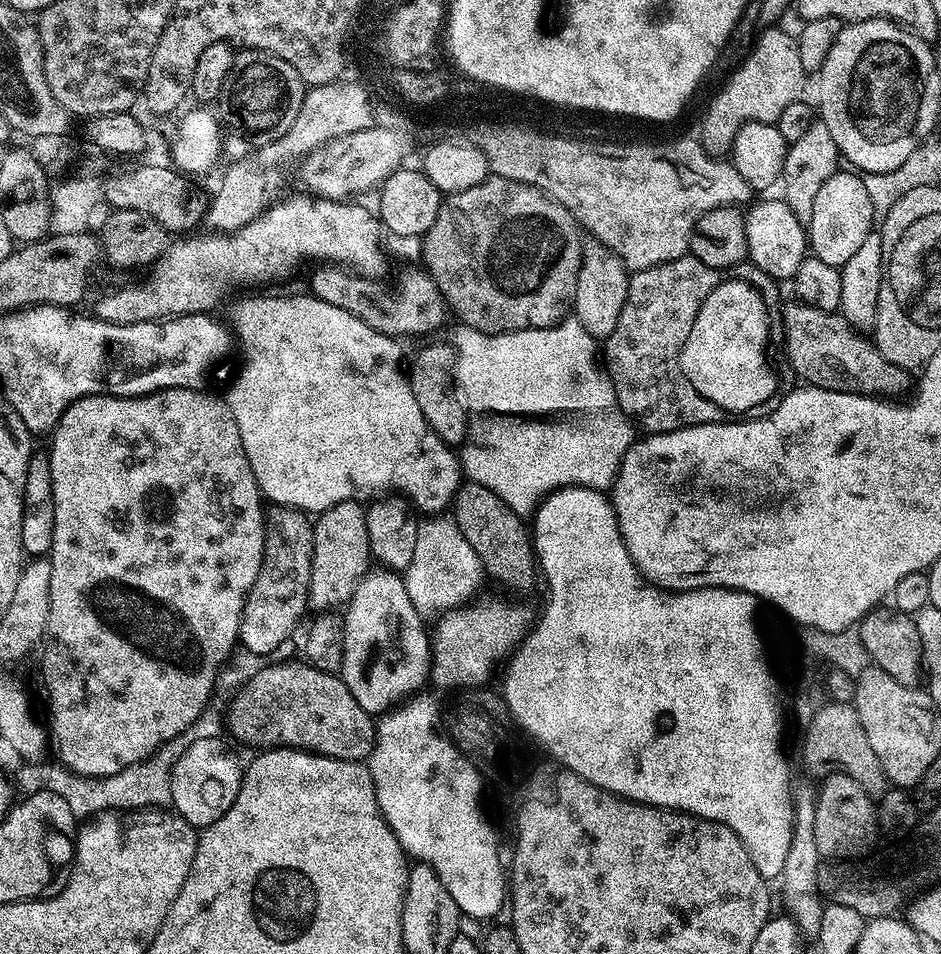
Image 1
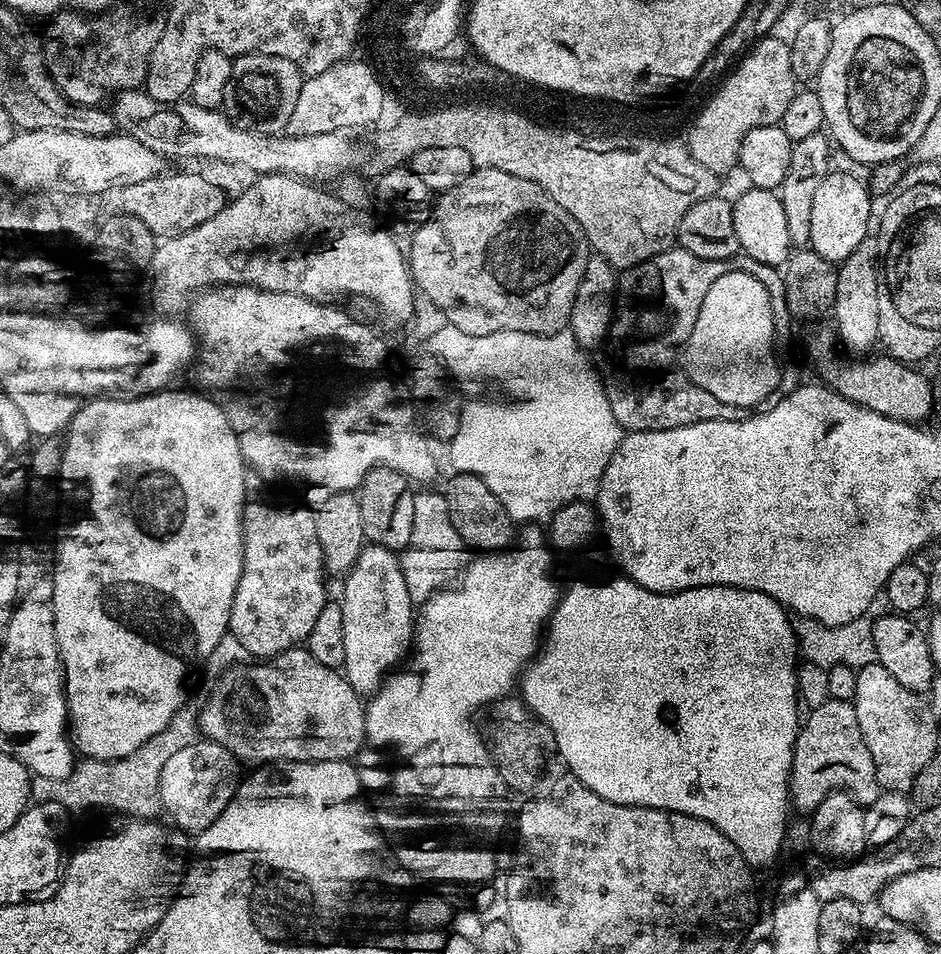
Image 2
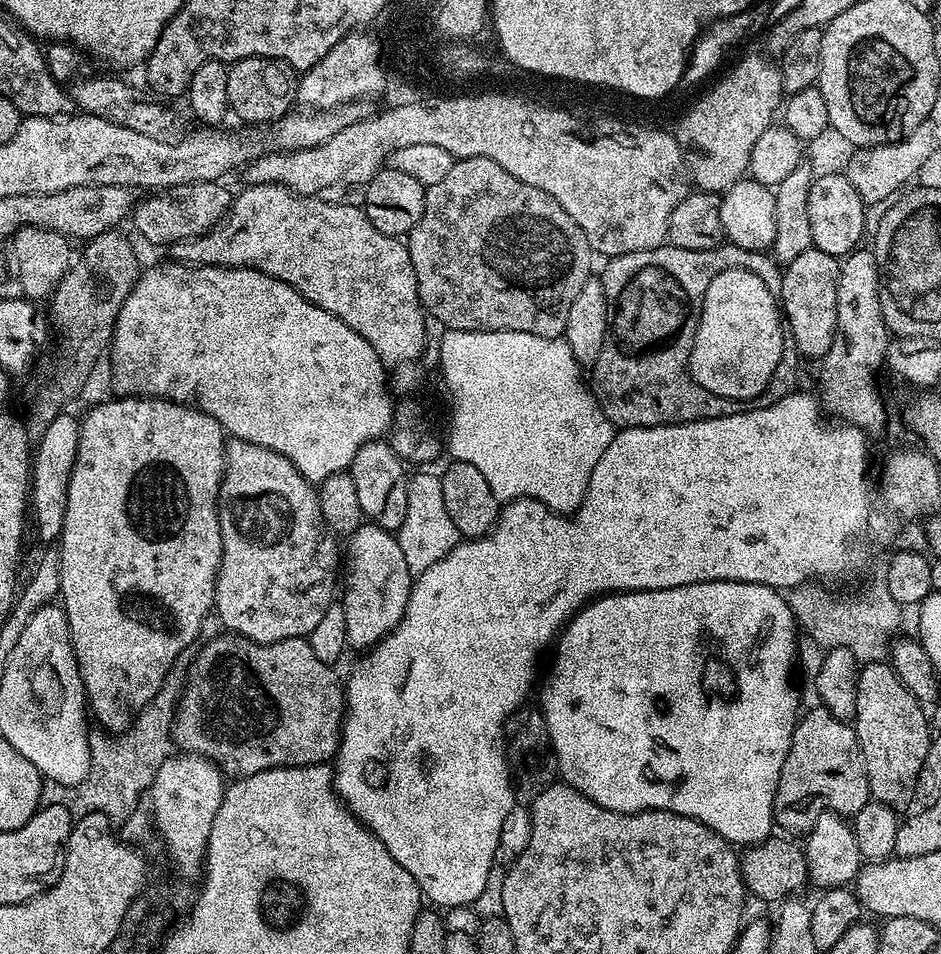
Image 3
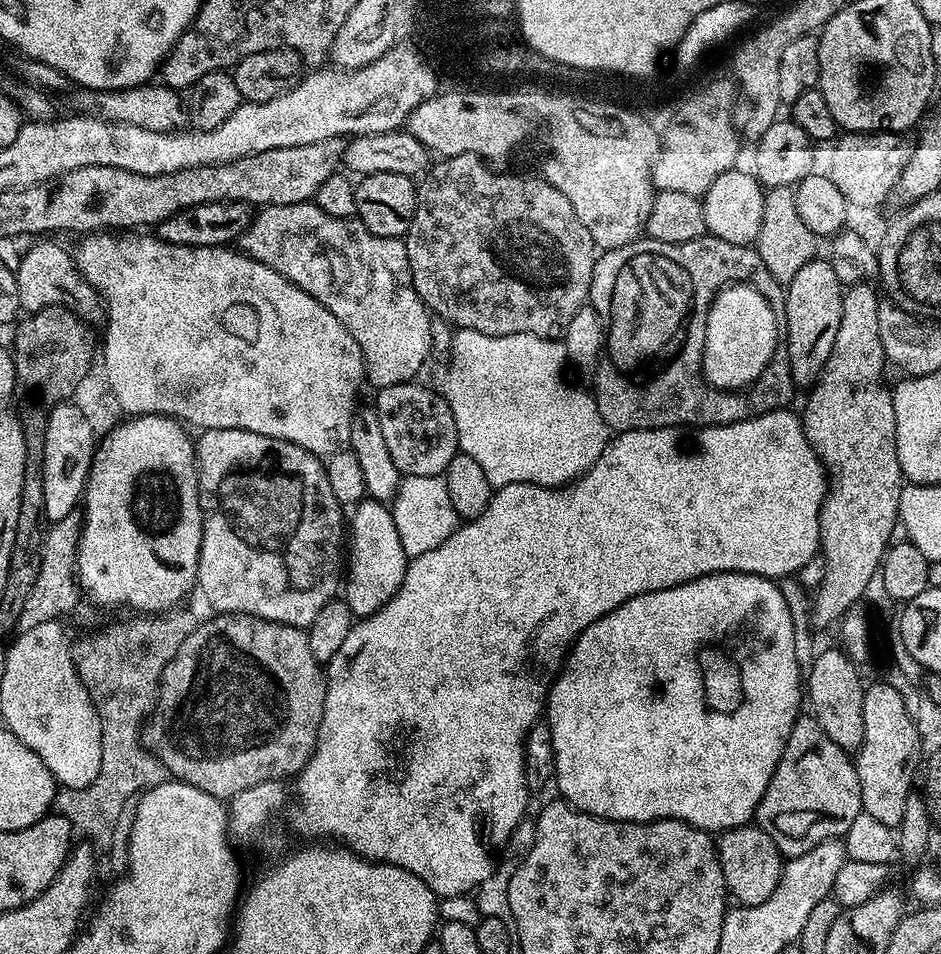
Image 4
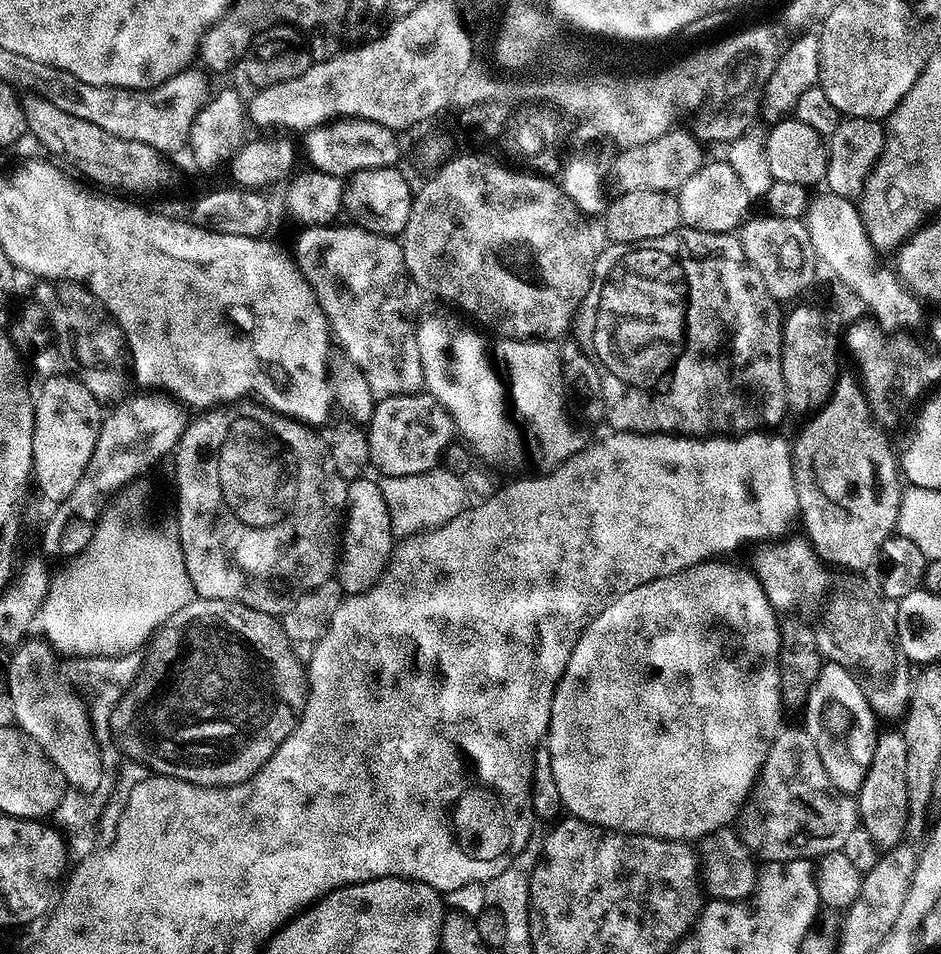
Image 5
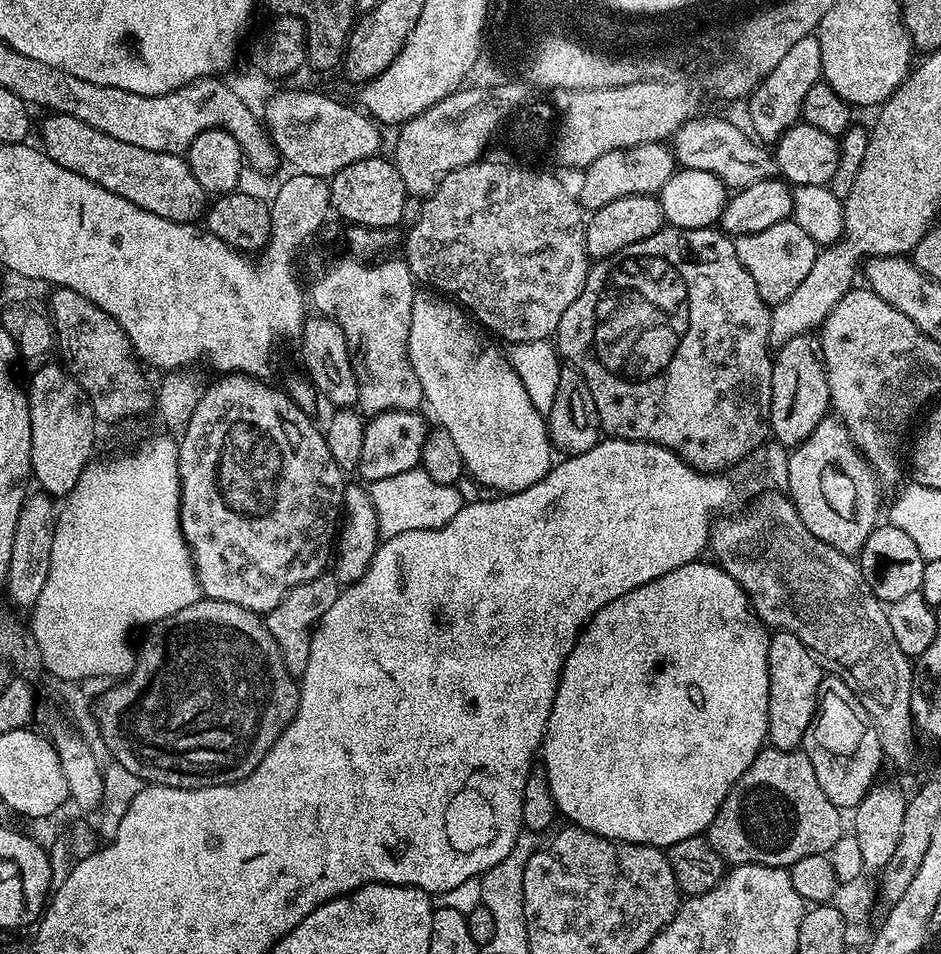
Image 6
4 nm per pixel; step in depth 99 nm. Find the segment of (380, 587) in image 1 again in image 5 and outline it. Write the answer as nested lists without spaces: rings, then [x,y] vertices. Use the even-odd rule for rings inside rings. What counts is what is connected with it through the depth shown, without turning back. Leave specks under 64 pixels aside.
[[[361,478],[349,483],[348,507],[346,519],[342,524],[342,543],[338,549],[338,579],[345,593],[357,594],[367,592],[380,583],[388,564],[392,561],[394,551],[394,537],[390,526],[390,510],[386,510],[386,498],[382,498],[382,490],[379,483],[374,479]]]

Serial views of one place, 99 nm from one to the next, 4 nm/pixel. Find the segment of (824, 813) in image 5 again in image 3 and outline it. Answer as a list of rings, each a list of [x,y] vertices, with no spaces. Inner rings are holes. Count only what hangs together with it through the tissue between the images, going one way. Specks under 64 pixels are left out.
[[[823,706],[805,711],[796,721],[796,729],[792,731],[790,750],[782,766],[774,800],[775,823],[779,827],[781,824],[782,827],[789,828],[792,832],[807,834],[824,812],[835,812],[837,816],[853,818],[869,804],[869,801],[868,775],[855,727],[847,720],[834,718],[834,714],[830,714],[830,710]]]

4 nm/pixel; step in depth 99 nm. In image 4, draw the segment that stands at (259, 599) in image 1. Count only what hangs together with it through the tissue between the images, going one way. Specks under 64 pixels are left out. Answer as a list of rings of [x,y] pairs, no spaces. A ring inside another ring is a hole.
[[[210,428],[201,431],[199,436],[194,444],[202,512],[202,546],[198,554],[198,570],[196,571],[198,592],[204,595],[204,600],[212,607],[213,613],[250,614],[270,622],[307,629],[308,625],[314,622],[314,618],[318,618],[318,610],[322,610],[326,602],[337,599],[342,588],[342,549],[346,544],[346,512],[334,498],[334,492],[330,490],[325,461],[315,456],[313,452],[302,450],[302,446],[294,442],[286,442],[282,438],[270,438],[266,434],[254,434],[250,430]]]

